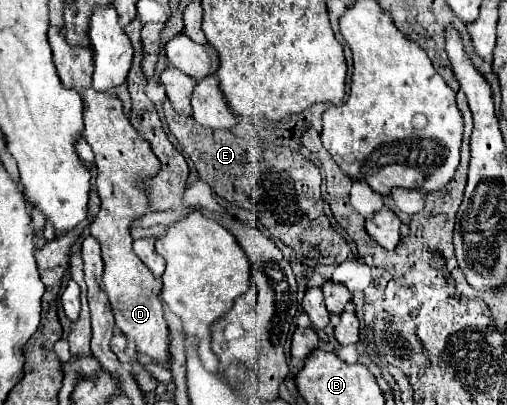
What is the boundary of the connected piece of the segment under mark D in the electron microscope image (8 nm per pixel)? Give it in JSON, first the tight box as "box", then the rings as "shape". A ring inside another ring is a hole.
{"box":[48,28,168,362],"shape":[[[56,28],[48,30],[48,40],[52,46],[54,66],[62,84],[68,88],[76,88],[84,102],[84,140],[94,152],[94,162],[98,168],[96,188],[102,200],[100,212],[90,224],[90,234],[96,236],[96,240],[102,244],[102,282],[112,304],[116,326],[126,336],[132,336],[136,340],[136,348],[142,354],[168,362],[168,324],[164,320],[164,310],[158,296],[162,290],[162,282],[154,278],[154,274],[144,266],[144,262],[140,262],[140,258],[136,258],[130,236],[132,222],[148,212],[150,202],[144,184],[148,178],[160,172],[160,162],[152,152],[150,144],[142,136],[138,136],[128,116],[124,116],[120,100],[110,92],[98,92],[92,88],[92,50],[70,46],[64,34]]]}

